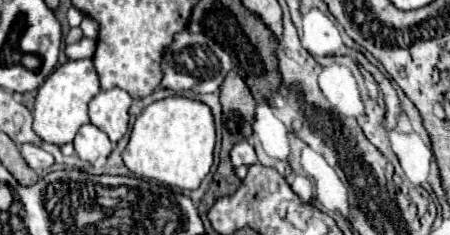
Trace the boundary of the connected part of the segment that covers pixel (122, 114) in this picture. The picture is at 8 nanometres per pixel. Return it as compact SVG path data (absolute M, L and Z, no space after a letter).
M122 88L98 92L88 104L90 122L98 126L102 132L106 132L112 144L116 144L126 134L130 104L132 96Z

